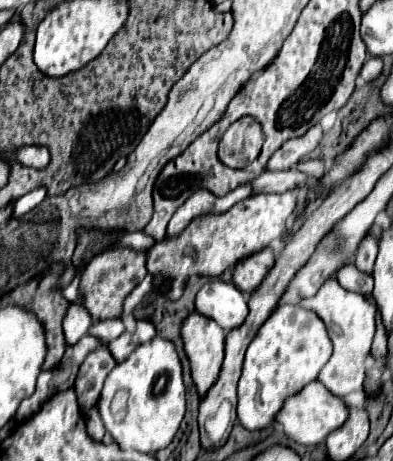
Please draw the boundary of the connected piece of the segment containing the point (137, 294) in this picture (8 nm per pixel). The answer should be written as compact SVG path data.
M148 274L146 278L144 278L144 282L142 284L138 284L132 292L130 292L130 298L126 298L126 306L122 306L122 316L126 316L126 314L132 314L134 312L134 308L144 300L144 296L154 288L154 276L152 274Z

